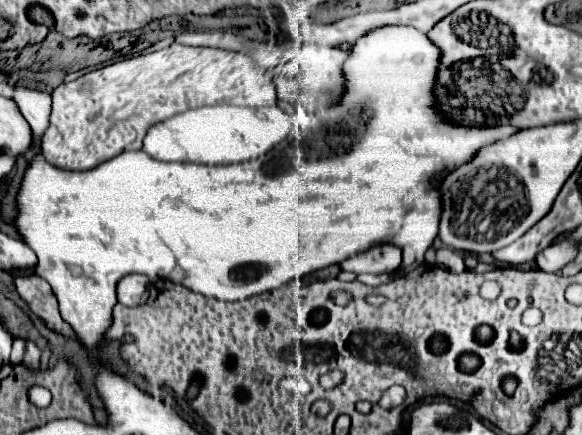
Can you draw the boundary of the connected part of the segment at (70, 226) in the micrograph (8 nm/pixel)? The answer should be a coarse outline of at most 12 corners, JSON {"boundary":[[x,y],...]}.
{"boundary":[[440,48],[342,64],[344,156],[26,170],[16,228],[62,320],[116,284],[232,302],[438,236],[442,180],[516,126],[438,108]]}

